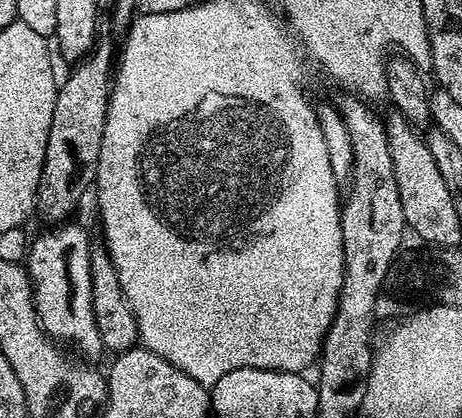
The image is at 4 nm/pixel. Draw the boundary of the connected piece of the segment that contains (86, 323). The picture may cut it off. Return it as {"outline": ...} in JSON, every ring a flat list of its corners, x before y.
{"outline":[[64,222,52,226,49,232,31,241,26,267,28,279,32,282,32,300,36,304,36,317,44,331,57,342,69,340,71,351,85,361,95,361,99,352,105,351,102,338,98,334,98,322,94,318,92,301,92,275,90,258,93,241,88,241,88,232,80,224]]}

